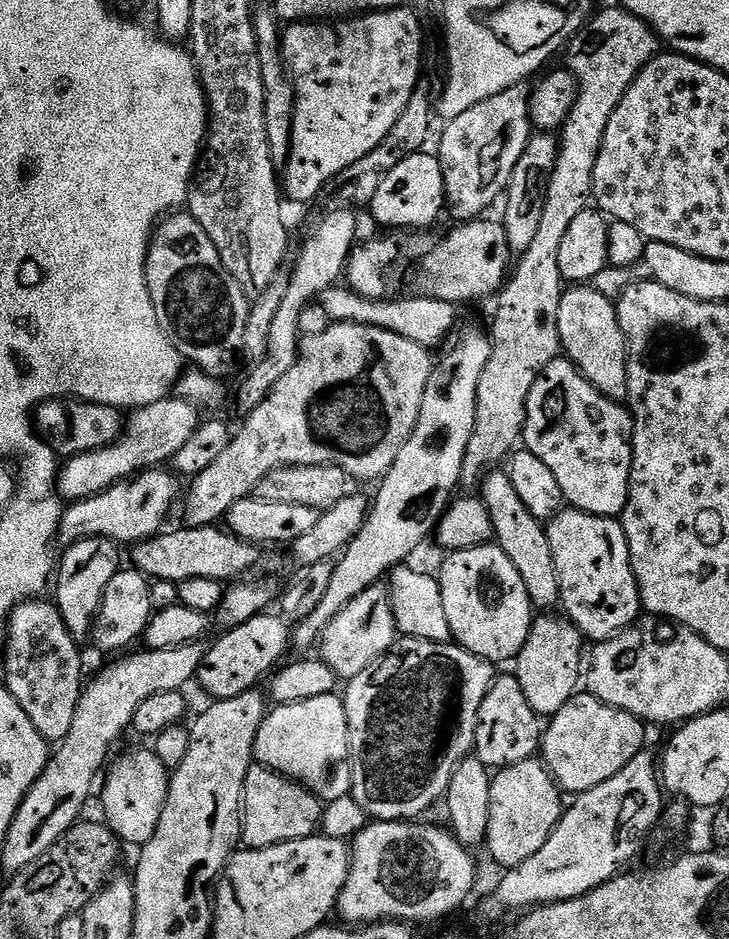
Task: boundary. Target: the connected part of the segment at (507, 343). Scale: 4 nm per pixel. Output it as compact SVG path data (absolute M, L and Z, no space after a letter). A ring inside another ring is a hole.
M617 6L617 8L608 8L605 12L599 12L600 11L597 11L595 15L585 23L584 27L572 37L570 43L567 45L567 48L569 48L568 64L566 64L566 68L567 71L571 72L572 77L580 83L580 93L576 99L576 105L572 107L563 128L559 129L558 132L560 153L556 159L554 174L550 178L548 197L546 198L546 210L542 210L542 222L538 229L538 235L533 239L530 250L519 253L518 260L520 260L520 265L517 266L516 270L514 268L511 271L511 274L507 277L506 283L498 292L500 305L496 308L496 317L492 320L492 328L490 327L492 349L490 350L488 361L482 370L482 378L478 378L478 400L476 402L476 409L474 410L474 434L470 438L470 446L466 446L466 458L462 462L462 474L460 475L461 485L468 490L475 489L472 487L474 487L475 484L477 487L477 485L483 481L484 477L499 465L496 464L499 460L500 463L507 461L517 445L521 443L524 434L524 423L526 422L526 402L530 398L530 386L534 386L534 382L538 382L541 370L546 366L550 366L550 362L554 362L561 355L562 349L560 347L560 335L558 334L558 306L562 302L562 298L566 291L566 281L562 278L562 270L558 270L558 249L562 246L562 237L565 236L567 228L570 227L570 222L574 222L574 218L578 218L578 214L582 214L582 210L589 207L590 201L592 200L594 166L598 162L598 154L600 153L600 147L602 146L602 138L606 134L606 122L610 122L610 114L614 114L614 110L618 110L618 102L622 102L622 98L626 94L626 90L630 90L634 78L638 78L640 71L656 57L662 48L661 41L658 39L656 33L653 32L651 26L647 24L645 20L639 20L638 17L634 15L634 13L629 12L627 8Z

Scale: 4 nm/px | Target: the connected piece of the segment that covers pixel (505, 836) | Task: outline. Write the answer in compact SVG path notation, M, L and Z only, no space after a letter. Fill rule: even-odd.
M539 759L523 760L509 768L499 769L492 776L490 786L490 826L486 849L507 870L525 862L532 854L546 846L546 838L556 829L556 824L566 808L560 805L562 789L552 778L552 773Z

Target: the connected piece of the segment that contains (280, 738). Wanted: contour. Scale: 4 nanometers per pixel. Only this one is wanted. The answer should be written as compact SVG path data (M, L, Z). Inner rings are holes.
M333 694L273 707L258 730L254 760L296 781L322 802L349 795L352 790L352 761L343 699Z

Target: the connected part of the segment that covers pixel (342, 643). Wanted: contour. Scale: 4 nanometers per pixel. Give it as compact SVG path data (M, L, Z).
M379 583L358 594L358 598L354 598L354 602L350 602L350 606L346 606L330 626L326 626L318 641L318 656L336 672L337 677L351 678L362 674L362 670L389 651L397 639L392 598L389 589Z

